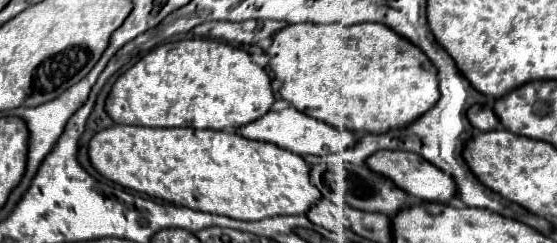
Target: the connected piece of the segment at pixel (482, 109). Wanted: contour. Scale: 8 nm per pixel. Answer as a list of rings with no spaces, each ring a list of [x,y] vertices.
[[[474,104],[468,108],[468,120],[470,124],[480,132],[490,132],[500,126],[498,116],[494,114],[490,104]]]

